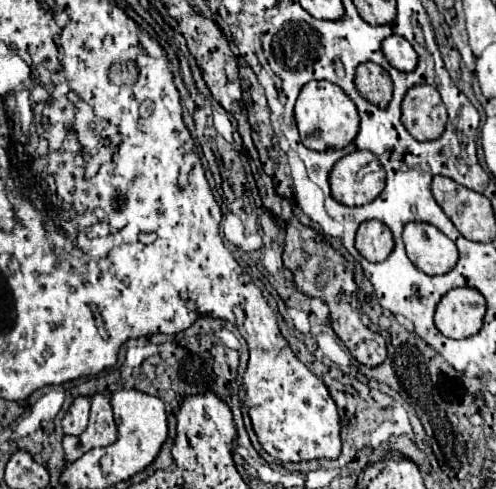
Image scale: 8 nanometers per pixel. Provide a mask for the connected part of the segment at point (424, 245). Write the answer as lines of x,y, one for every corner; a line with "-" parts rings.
409,222
403,230
409,260
425,274
447,274
455,268
459,254
453,240
427,222

